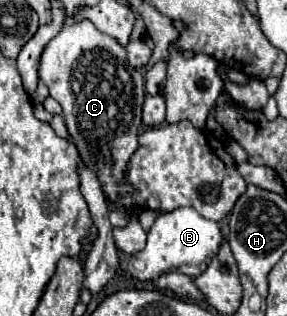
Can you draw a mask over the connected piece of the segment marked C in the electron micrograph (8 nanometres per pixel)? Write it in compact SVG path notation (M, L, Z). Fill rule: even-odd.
M89 19L67 23L59 35L55 35L45 53L41 55L39 79L45 81L53 99L63 107L63 119L69 131L69 139L75 143L83 163L97 175L101 189L109 201L119 201L123 195L133 193L133 185L127 181L129 159L139 149L137 137L141 133L141 109L145 101L145 77L141 71L127 63L125 47L117 39L101 33ZM75 63L77 63L77 95L75 95Z

